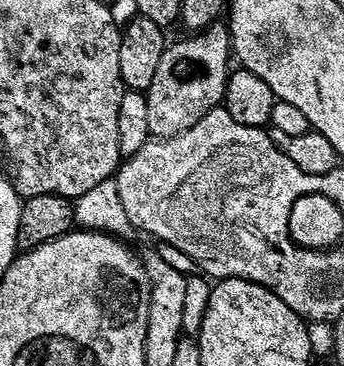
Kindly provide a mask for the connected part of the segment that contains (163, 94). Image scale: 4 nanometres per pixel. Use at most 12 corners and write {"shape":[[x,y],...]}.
{"shape":[[229,26],[167,46],[148,129],[180,137],[226,102]]}

